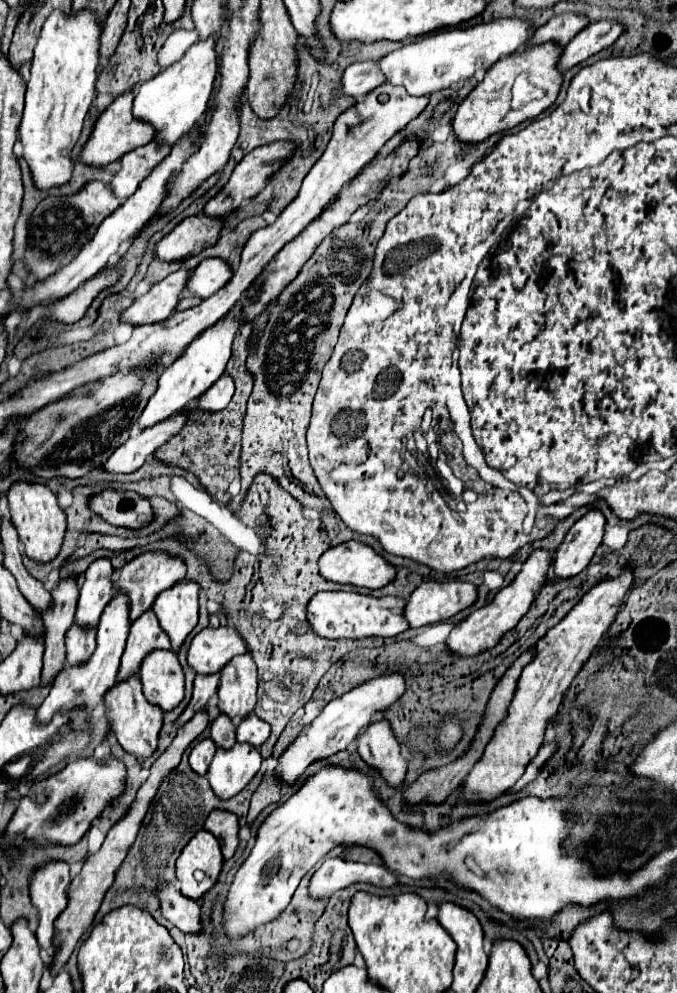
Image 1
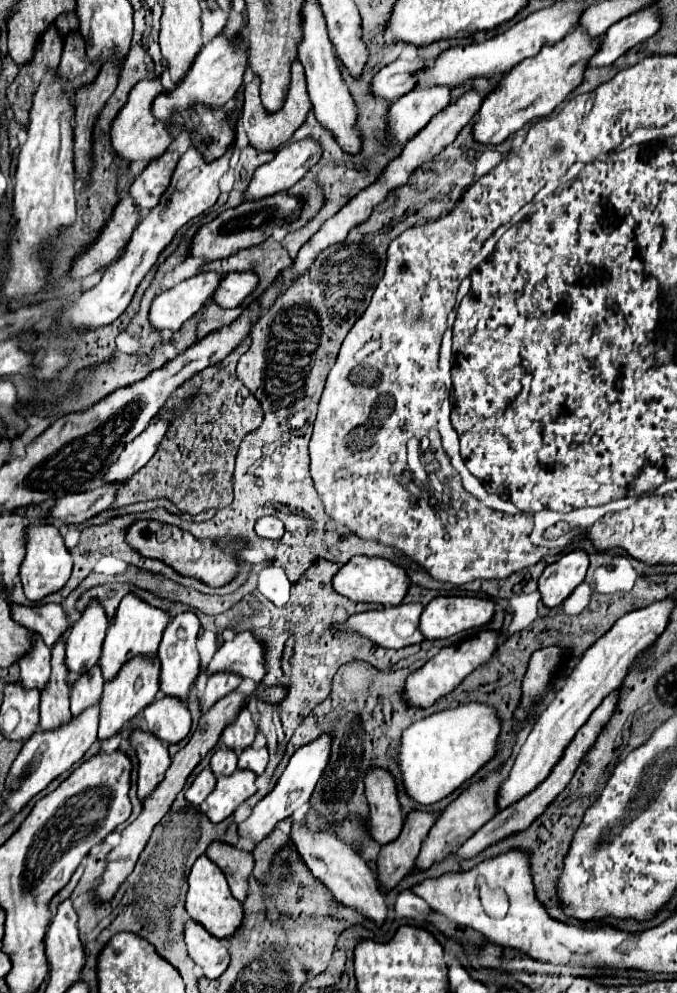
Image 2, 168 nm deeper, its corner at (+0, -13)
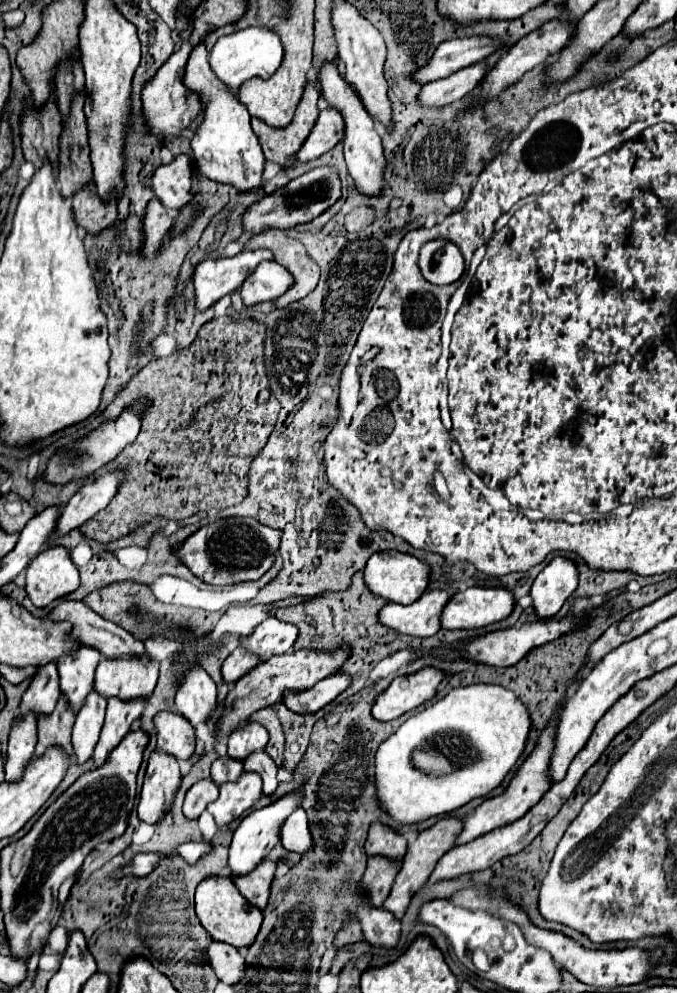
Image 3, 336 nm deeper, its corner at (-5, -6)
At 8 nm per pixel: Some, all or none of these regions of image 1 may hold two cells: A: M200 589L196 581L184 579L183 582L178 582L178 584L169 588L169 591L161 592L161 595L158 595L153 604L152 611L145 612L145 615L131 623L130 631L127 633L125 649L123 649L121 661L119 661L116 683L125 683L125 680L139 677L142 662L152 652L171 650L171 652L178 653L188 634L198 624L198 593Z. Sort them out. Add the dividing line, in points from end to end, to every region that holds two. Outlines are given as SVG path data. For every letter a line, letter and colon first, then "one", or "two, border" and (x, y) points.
A: two, border (153, 610), (158, 626), (166, 634), (171, 649)

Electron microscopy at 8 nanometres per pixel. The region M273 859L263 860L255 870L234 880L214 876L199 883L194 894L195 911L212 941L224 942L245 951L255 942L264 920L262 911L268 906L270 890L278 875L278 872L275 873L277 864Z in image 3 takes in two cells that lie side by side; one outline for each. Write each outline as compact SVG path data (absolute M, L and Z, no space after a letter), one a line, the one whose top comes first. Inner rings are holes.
M273 857L260 862L255 870L247 875L234 878L235 887L246 902L255 906L260 911L265 911L270 900L270 890L278 872L275 873L275 862Z
M214 876L199 883L194 894L194 904L200 924L212 941L224 942L245 951L255 942L264 920L263 913L246 902L230 877Z

